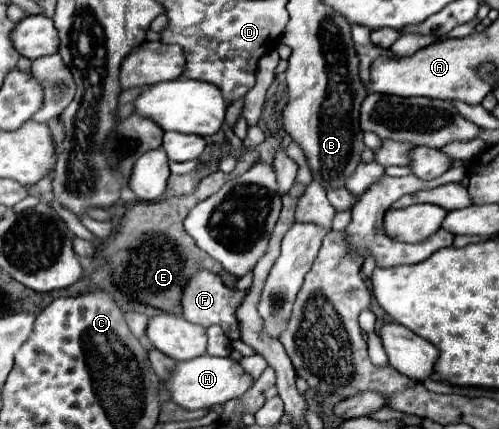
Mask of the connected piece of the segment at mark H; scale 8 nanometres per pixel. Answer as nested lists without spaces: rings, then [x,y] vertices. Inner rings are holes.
[[[202,355],[192,361],[178,361],[176,367],[172,369],[172,375],[168,377],[168,381],[164,381],[164,387],[170,393],[170,401],[174,401],[180,407],[186,407],[188,411],[208,409],[218,403],[222,405],[230,399],[244,395],[252,385],[254,385],[252,377],[248,373],[244,373],[244,369],[234,359],[212,357],[212,355]]]

